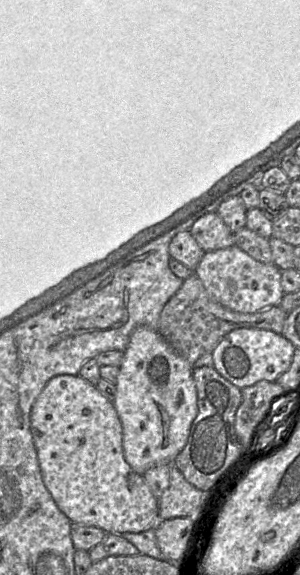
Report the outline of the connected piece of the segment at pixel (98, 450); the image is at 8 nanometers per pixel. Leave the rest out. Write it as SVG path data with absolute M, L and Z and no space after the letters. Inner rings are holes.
M62 374L52 377L33 404L31 415L31 432L37 451L37 458L42 474L42 479L59 509L72 523L95 526L103 529L107 534L140 533L155 529L159 518L158 499L152 494L142 475L136 473L123 455L122 424L113 403L103 396L96 386L78 375Z

